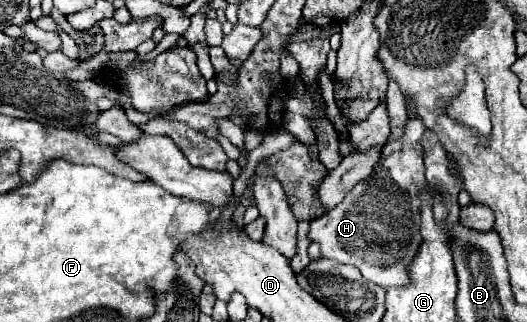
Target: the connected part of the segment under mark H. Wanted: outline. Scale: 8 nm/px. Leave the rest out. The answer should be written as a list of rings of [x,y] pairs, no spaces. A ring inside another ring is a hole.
[[[410,114],[402,140],[388,138],[372,176],[358,182],[346,198],[326,216],[312,220],[308,240],[320,244],[322,256],[356,266],[368,282],[384,288],[410,284],[408,266],[416,258],[420,236],[420,190],[424,188],[424,162],[420,138],[424,124]]]

